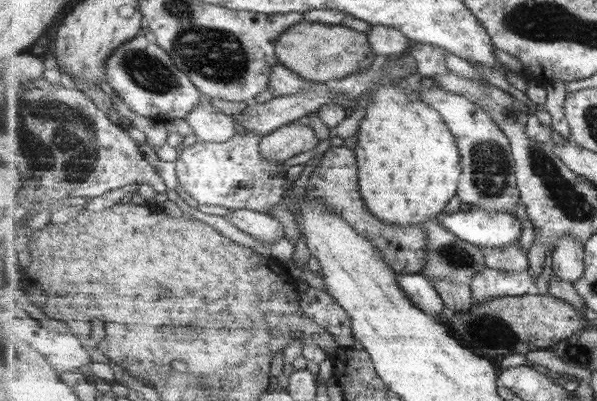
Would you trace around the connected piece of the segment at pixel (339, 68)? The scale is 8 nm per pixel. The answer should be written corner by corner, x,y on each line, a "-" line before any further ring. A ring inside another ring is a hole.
306,20
297,23
281,35
276,42
276,55
280,59
280,64
300,75
302,79
317,84
342,81
350,75
368,70
381,60
373,50
367,33
344,25
314,23

